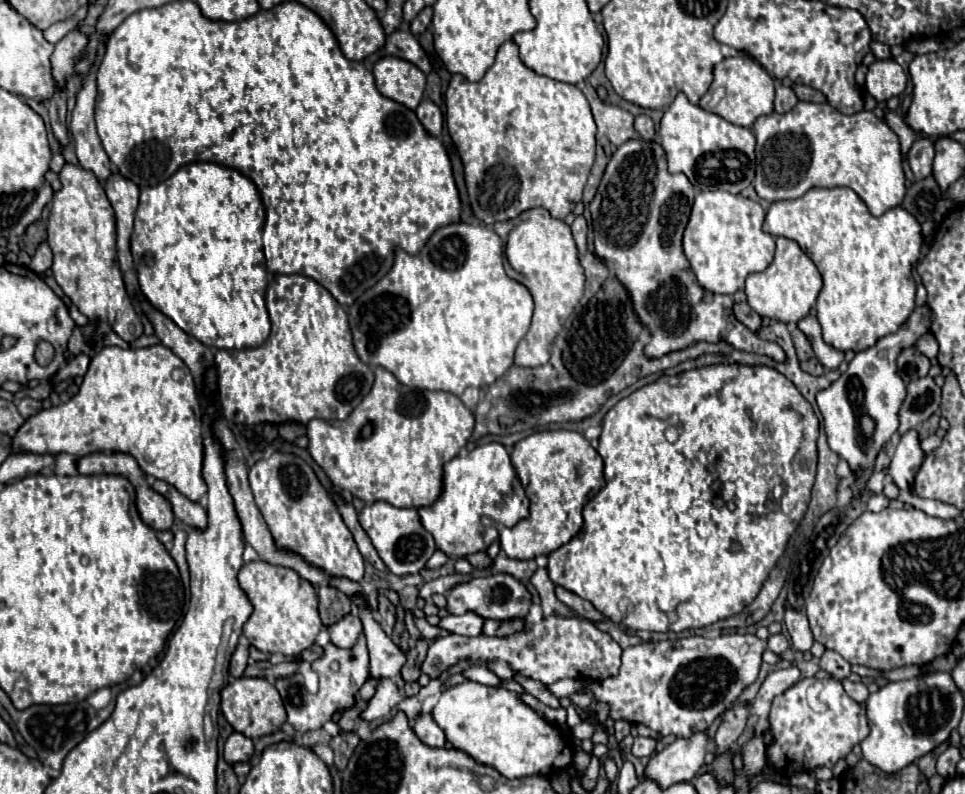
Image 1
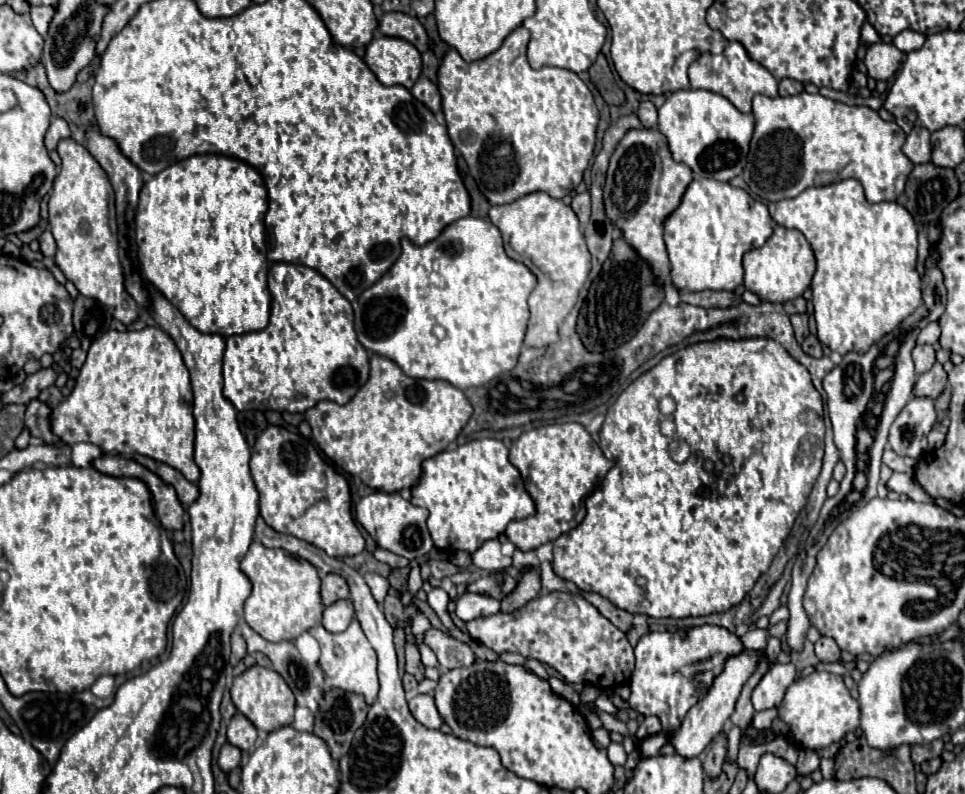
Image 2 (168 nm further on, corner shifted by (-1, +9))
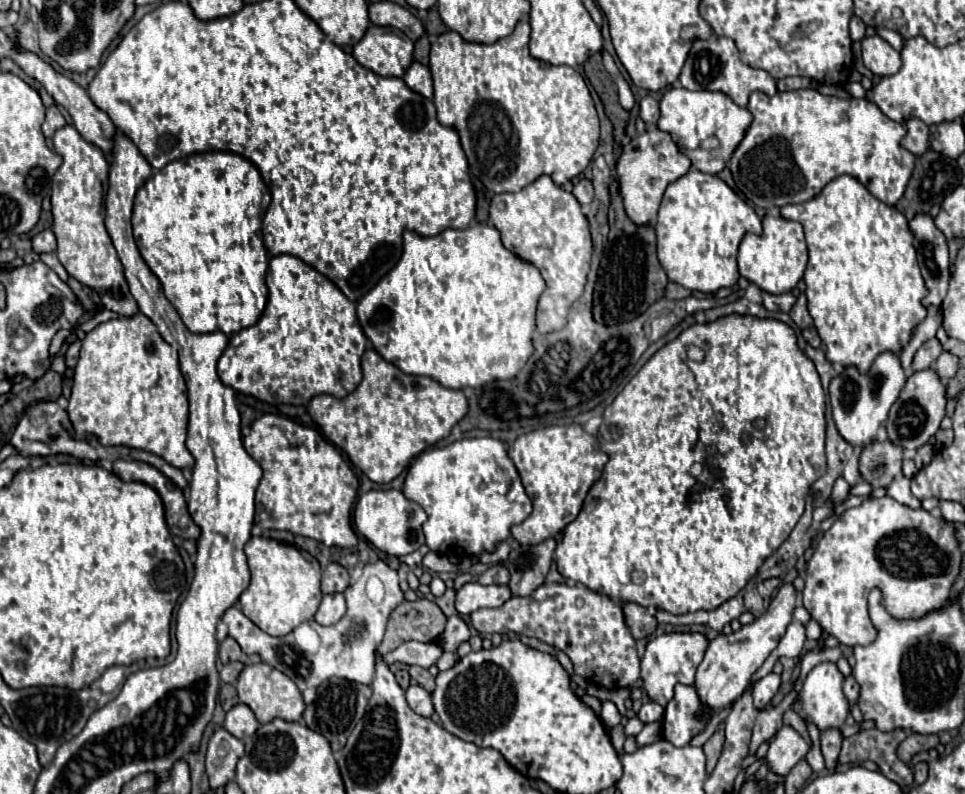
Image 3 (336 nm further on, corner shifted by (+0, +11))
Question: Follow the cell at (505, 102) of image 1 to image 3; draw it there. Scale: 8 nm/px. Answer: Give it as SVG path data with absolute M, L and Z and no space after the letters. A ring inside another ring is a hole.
M521 19L513 33L509 37L503 37L491 45L485 45L485 43L471 43L471 41L465 41L459 33L455 31L447 31L447 33L441 33L435 43L431 43L431 53L429 53L429 69L431 69L431 77L433 77L433 89L435 89L435 107L437 107L437 119L439 123L443 125L451 125L457 129L459 137L461 137L461 145L463 145L463 151L467 155L467 161L469 161L469 167L473 171L475 177L481 179L481 183L493 191L493 193L511 193L511 191L521 191L523 187L527 187L529 183L533 183L537 177L541 175L549 175L557 185L563 185L565 181L573 181L591 161L595 149L597 149L597 141L599 141L599 117L597 117L597 111L595 111L595 105L593 105L593 99L591 99L591 93L583 81L583 77L573 69L573 67L567 67L567 65L549 65L545 61L539 61L535 57L531 57L529 53L529 33L531 33L531 27L529 27L529 21L527 19Z

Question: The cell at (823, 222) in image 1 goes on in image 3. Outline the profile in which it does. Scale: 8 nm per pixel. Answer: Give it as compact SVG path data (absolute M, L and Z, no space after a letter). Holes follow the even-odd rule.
M841 175L827 183L819 197L781 207L781 215L799 221L805 229L809 247L809 263L803 277L807 283L805 293L809 299L809 313L825 345L825 357L831 363L843 367L855 365L859 373L867 373L879 353L889 351L899 355L909 343L915 327L927 317L927 309L921 303L927 295L927 287L919 271L913 237L903 213L875 199L855 177Z

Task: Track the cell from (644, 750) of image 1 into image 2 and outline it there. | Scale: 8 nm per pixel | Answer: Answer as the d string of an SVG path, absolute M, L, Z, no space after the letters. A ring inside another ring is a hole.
M646 717L646 719L640 723L640 727L638 727L638 731L636 731L636 737L638 737L638 739L646 739L646 737L652 737L652 735L658 735L660 731L662 731L660 719L656 719L656 717Z

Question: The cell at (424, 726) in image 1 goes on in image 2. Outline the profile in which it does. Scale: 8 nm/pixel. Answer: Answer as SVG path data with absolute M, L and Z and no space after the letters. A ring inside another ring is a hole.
M416 695L412 701L408 701L408 705L418 723L422 723L428 729L440 729L442 717L434 705L432 695Z

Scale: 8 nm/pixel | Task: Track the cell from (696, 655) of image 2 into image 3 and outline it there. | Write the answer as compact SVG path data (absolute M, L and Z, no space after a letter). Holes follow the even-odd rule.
M665 633L649 641L645 655L641 659L641 679L643 679L643 689L647 691L647 695L665 707L667 701L673 697L675 683L693 685L695 669L703 659L707 643L709 641L701 633Z

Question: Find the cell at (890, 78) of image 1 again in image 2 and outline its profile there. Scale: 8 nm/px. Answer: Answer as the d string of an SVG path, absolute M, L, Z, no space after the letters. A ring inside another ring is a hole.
M876 43L870 45L866 51L866 69L868 75L876 81L890 81L896 71L900 69L904 59L904 53L900 49L896 49L894 45L886 45L886 43Z

